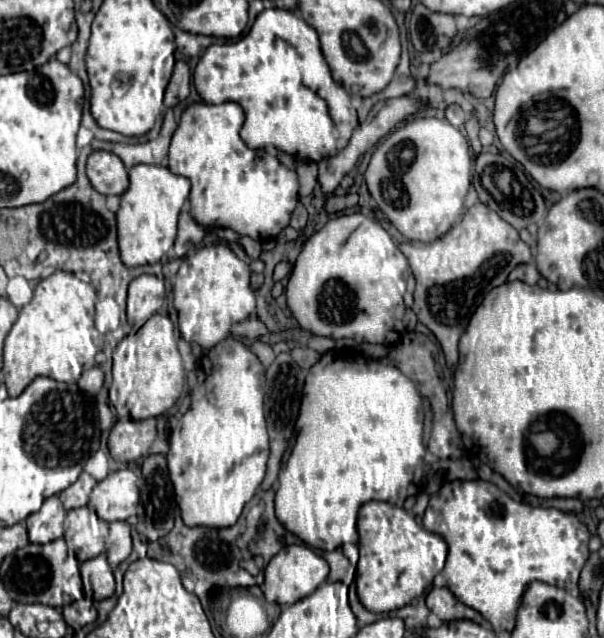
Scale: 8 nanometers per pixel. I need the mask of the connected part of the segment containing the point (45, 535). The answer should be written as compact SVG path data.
M58 496L46 498L42 508L26 518L28 536L34 544L46 544L56 538L62 538L62 522L66 516L66 508L58 500Z

